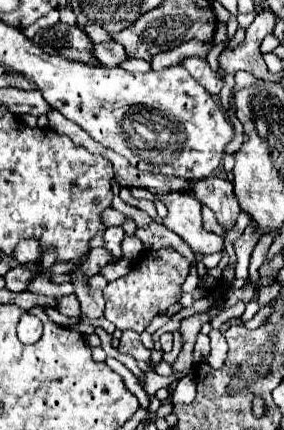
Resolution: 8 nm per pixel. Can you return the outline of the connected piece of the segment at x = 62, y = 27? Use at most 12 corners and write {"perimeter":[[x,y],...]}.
{"perimeter":[[55,23],[33,41],[45,53],[97,61],[91,37],[77,25]]}

